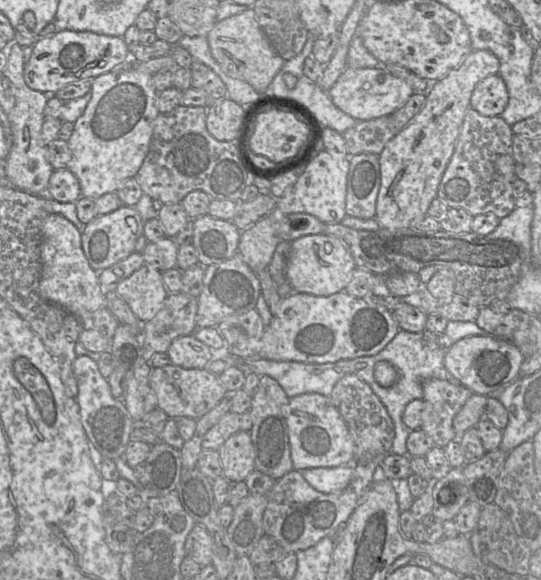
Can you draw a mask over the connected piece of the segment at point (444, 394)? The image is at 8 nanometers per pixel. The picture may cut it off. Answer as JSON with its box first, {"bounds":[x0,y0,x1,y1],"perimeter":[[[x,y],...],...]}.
{"bounds":[420,378,473,448],"perimeter":[[[436,378],[424,379],[421,385],[425,409],[420,430],[432,439],[435,446],[444,448],[457,439],[453,419],[473,392],[459,383]]]}

